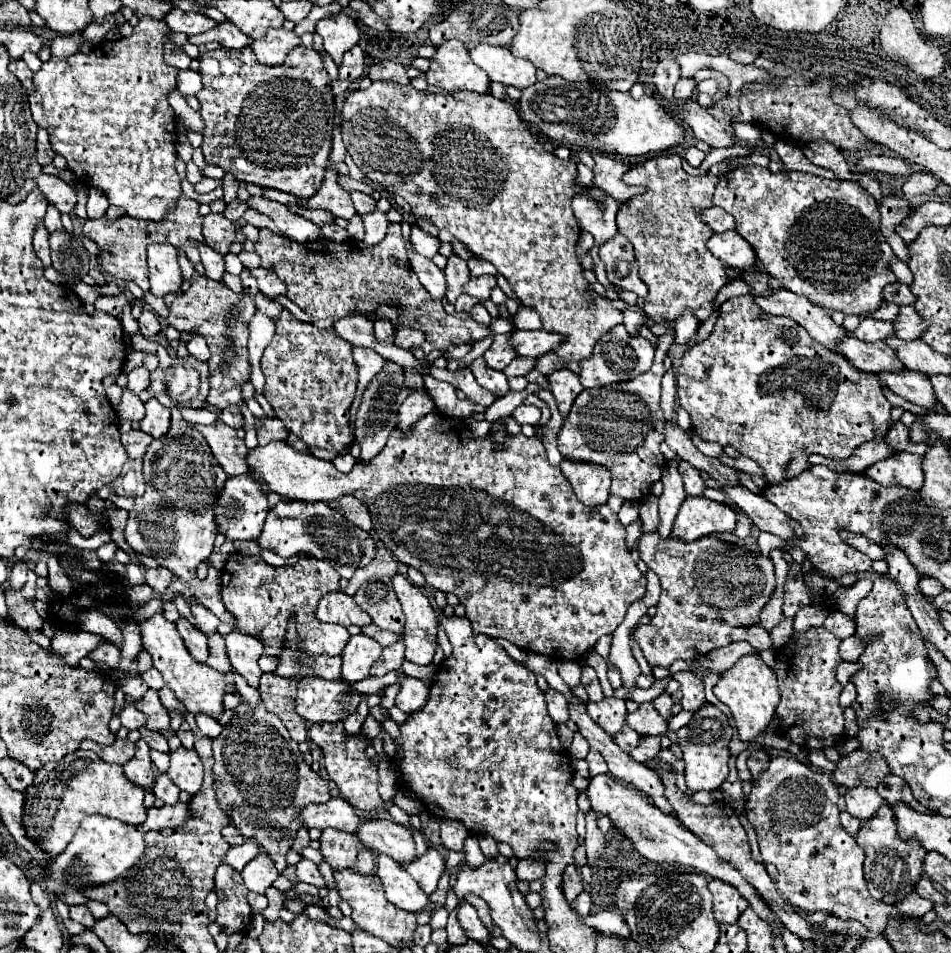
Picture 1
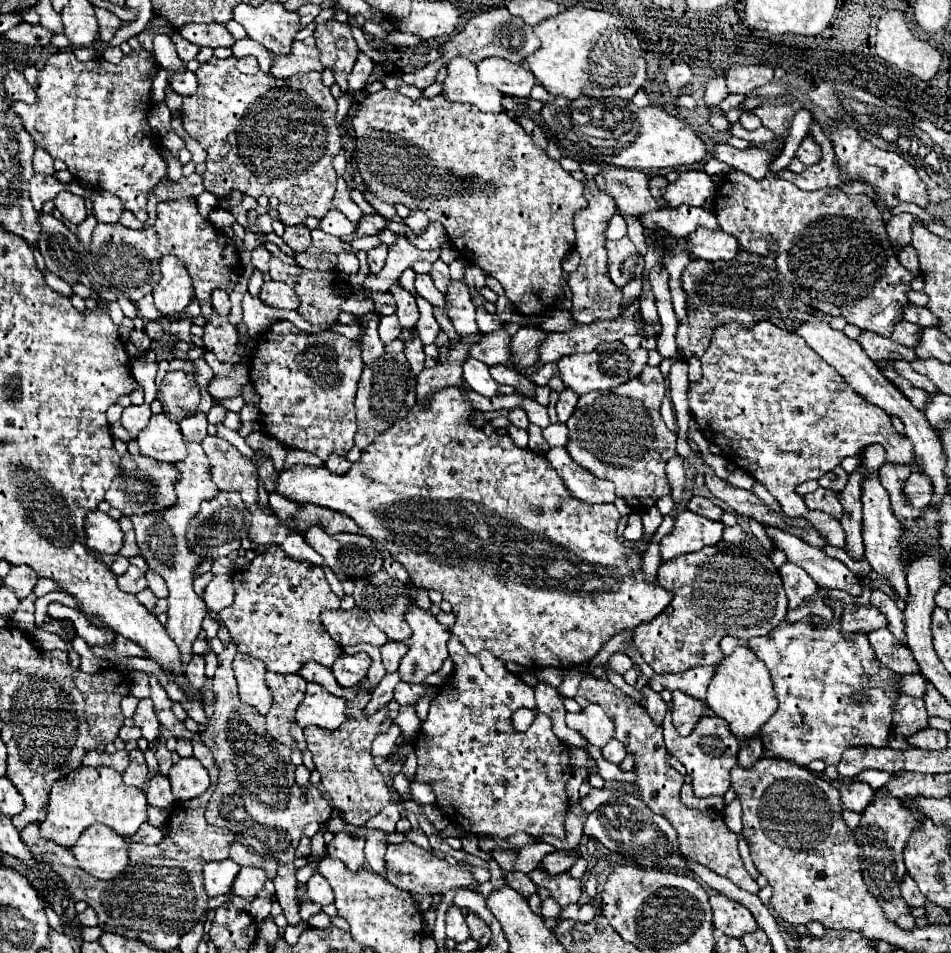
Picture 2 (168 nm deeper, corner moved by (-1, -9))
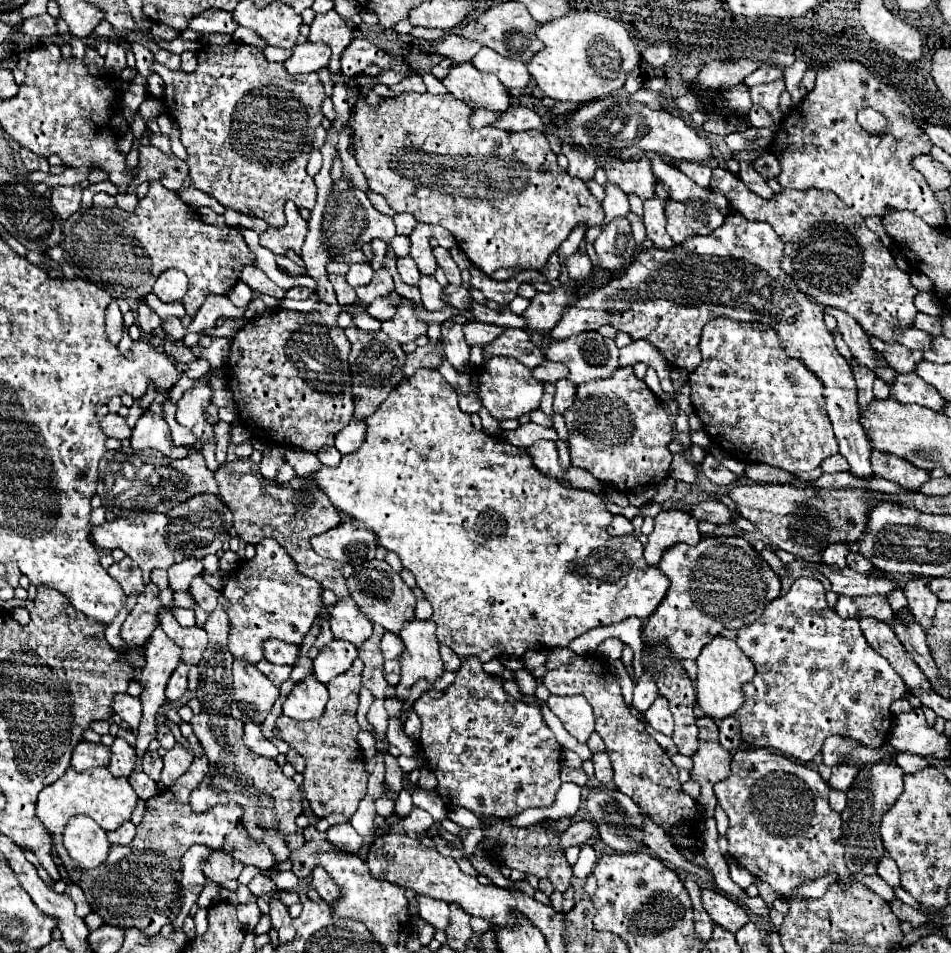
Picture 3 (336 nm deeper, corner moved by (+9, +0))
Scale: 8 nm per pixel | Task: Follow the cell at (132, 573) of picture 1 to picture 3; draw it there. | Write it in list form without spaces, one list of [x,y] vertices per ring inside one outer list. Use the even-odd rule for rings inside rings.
[[[124,557],[120,563],[108,567],[108,573],[122,585],[126,595],[134,591],[144,591],[142,571],[138,569],[138,565],[134,565],[134,561],[130,561],[130,557]]]

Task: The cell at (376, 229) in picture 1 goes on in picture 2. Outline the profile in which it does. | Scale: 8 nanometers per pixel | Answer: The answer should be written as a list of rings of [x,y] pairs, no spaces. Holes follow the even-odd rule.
[[[384,244],[368,252],[368,268],[370,268],[370,274],[378,274],[378,272],[384,268],[386,252],[388,252],[388,250],[386,250]]]

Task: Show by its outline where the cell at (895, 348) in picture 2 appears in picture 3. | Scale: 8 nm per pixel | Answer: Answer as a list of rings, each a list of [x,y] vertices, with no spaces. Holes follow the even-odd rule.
[[[870,337],[870,343],[874,345],[874,349],[884,353],[888,365],[894,367],[894,371],[898,371],[898,373],[914,371],[916,359],[914,359],[914,353],[908,347],[904,347],[900,343],[884,343],[882,339],[876,339],[876,337]]]

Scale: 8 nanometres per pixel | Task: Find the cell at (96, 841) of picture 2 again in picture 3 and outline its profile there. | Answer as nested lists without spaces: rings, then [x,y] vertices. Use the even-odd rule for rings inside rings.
[[[78,815],[68,821],[62,843],[76,865],[82,869],[94,869],[102,865],[110,849],[106,831],[86,815]]]

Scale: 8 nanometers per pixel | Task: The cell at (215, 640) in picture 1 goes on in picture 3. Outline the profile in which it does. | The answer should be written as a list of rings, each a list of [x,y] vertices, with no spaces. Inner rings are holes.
[[[178,591],[178,593],[174,593],[174,603],[178,607],[184,607],[184,609],[194,609],[198,605],[190,591]]]

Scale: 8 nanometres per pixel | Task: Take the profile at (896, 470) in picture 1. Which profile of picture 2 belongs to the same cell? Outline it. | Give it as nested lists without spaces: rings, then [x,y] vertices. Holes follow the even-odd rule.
[[[912,472],[910,478],[906,480],[904,494],[906,494],[908,502],[914,508],[920,508],[922,510],[932,500],[932,482],[928,482],[928,476],[918,474],[918,472]]]

